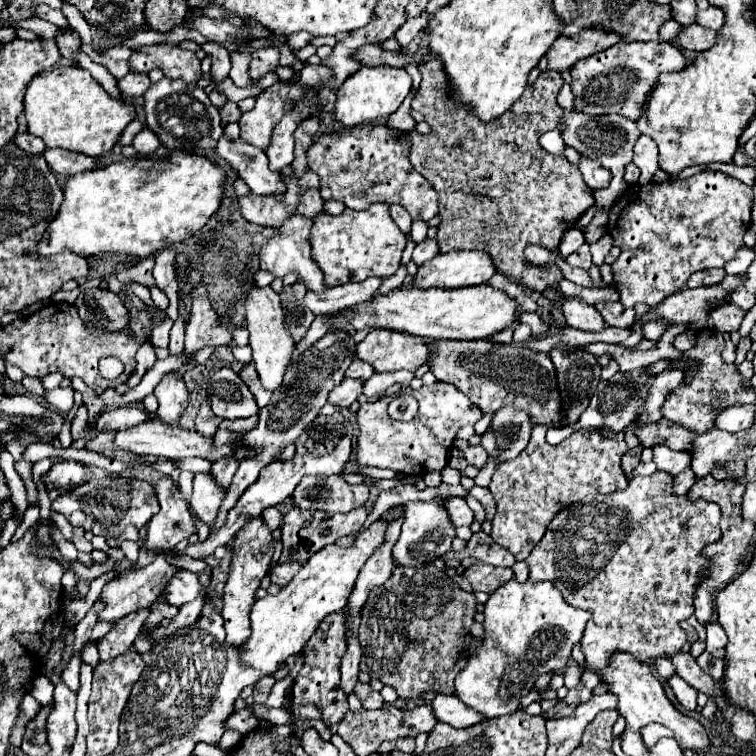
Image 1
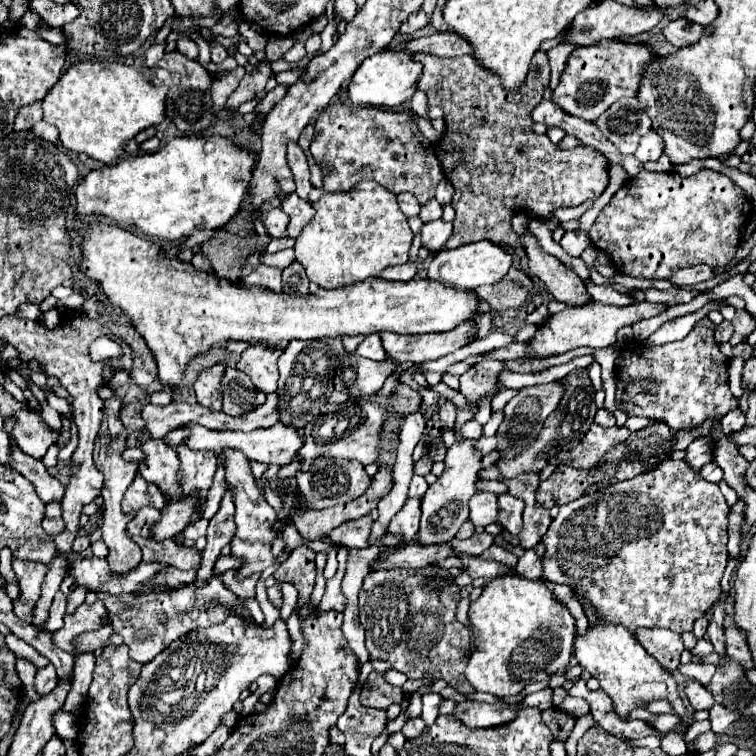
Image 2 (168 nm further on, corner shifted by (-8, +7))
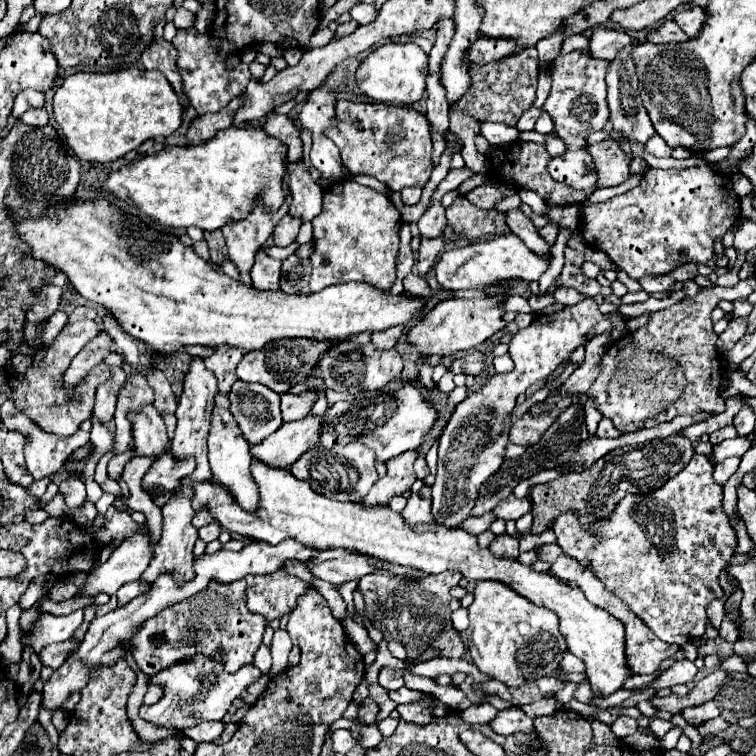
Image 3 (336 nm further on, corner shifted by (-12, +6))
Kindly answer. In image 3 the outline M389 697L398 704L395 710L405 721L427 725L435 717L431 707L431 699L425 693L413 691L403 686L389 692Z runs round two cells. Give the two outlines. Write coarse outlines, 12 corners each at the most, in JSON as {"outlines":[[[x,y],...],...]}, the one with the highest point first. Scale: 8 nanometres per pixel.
{"outlines":[[[400,687],[389,692],[394,703],[405,704],[419,701],[426,694]],[[428,696],[398,704],[400,718],[427,725],[435,717]]]}

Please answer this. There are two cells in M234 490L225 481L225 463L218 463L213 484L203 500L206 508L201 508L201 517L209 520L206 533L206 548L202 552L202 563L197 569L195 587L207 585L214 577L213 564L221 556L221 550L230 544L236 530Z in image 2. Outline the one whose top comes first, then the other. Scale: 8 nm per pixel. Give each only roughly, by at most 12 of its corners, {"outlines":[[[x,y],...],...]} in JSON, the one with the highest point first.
{"outlines":[[[218,463],[213,484],[203,500],[201,517],[210,521],[230,487],[225,463]],[[234,490],[210,519],[195,587],[214,577],[213,564],[236,530]]]}

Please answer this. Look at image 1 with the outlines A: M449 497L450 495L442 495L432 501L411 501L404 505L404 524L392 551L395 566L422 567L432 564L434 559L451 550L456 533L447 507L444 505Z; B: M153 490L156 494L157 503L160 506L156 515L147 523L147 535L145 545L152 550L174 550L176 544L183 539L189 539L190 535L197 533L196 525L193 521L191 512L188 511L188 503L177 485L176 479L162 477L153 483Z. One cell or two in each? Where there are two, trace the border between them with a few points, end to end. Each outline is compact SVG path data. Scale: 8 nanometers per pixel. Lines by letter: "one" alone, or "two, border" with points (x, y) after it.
A: one
B: one

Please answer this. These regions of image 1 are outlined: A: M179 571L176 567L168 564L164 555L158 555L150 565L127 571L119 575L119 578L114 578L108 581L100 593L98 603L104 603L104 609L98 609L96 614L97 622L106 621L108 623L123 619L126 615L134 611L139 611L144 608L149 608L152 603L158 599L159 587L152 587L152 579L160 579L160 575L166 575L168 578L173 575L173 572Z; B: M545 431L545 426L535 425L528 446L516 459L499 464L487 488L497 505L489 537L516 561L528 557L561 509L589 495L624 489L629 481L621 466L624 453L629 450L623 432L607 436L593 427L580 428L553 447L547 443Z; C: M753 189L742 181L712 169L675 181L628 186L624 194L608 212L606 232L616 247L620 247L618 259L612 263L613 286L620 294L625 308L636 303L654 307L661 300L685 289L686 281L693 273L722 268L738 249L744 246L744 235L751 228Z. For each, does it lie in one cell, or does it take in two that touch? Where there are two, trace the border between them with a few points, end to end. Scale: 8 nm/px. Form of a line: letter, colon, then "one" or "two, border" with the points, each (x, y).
A: one
B: one
C: one

